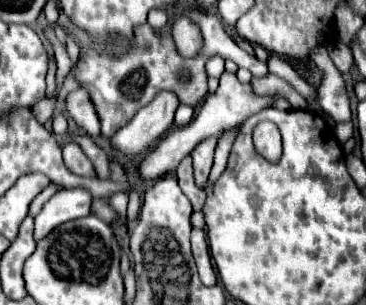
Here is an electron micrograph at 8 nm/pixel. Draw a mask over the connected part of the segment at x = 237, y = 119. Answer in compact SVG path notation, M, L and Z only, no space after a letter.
M224 71L222 77L220 77L218 89L212 93L212 97L210 97L210 95L206 97L206 101L202 103L202 107L200 107L198 113L196 113L196 119L192 119L190 125L186 125L186 127L182 127L182 129L170 131L170 133L158 143L158 147L152 149L152 151L144 157L144 161L142 161L140 167L138 167L140 179L142 179L142 181L154 181L154 179L160 179L162 173L174 171L174 169L180 165L180 161L182 161L184 157L188 157L188 155L194 151L194 147L196 147L198 143L202 143L202 141L208 139L208 137L220 137L222 133L226 133L226 131L230 131L230 129L242 125L250 115L254 115L254 113L258 113L258 111L262 111L262 109L266 109L266 107L272 107L278 97L280 97L280 95L256 95L256 93L252 91L252 85L250 85L250 83L240 83L238 77L236 77L236 73Z

